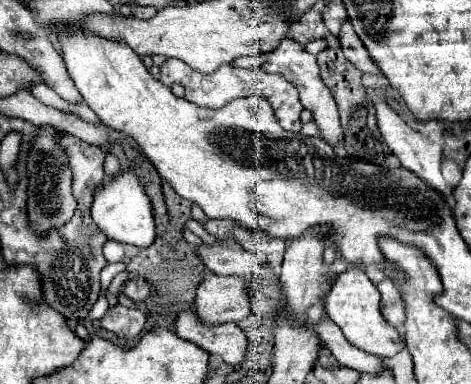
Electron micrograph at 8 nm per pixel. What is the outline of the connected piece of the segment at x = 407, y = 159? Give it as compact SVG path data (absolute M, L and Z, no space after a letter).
M366 89L368 97L374 101L376 105L376 119L378 119L378 127L380 127L380 133L386 141L386 145L390 147L390 151L400 159L402 167L416 173L426 185L430 185L432 189L436 189L438 193L444 195L444 199L450 197L452 193L452 187L444 181L442 173L440 173L440 159L442 159L442 147L438 143L432 143L428 141L422 133L414 131L412 127L408 127L400 115L396 115L394 109L390 109L386 103L384 103L384 89Z

